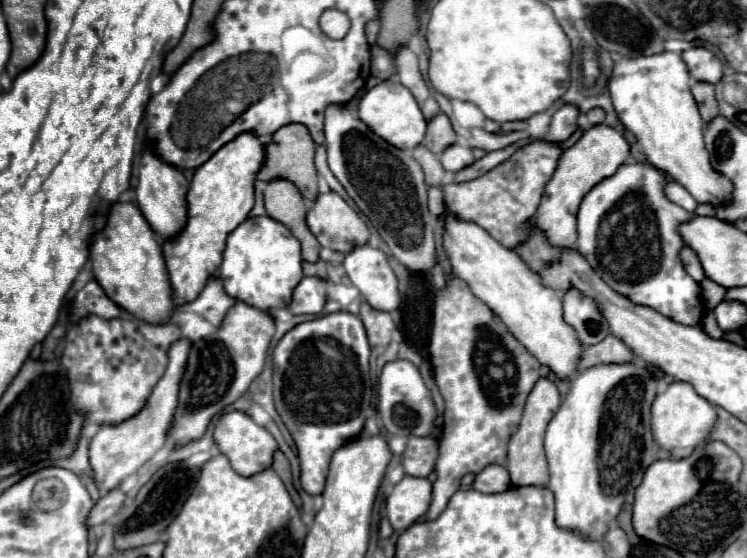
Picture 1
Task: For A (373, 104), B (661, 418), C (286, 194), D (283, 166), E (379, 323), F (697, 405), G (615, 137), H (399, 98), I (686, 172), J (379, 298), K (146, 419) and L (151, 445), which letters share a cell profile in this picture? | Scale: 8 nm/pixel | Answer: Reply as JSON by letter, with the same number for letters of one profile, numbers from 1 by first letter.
{"A":1,"B":2,"C":3,"D":4,"E":5,"F":2,"G":6,"H":1,"I":7,"J":8,"K":9,"L":9}

